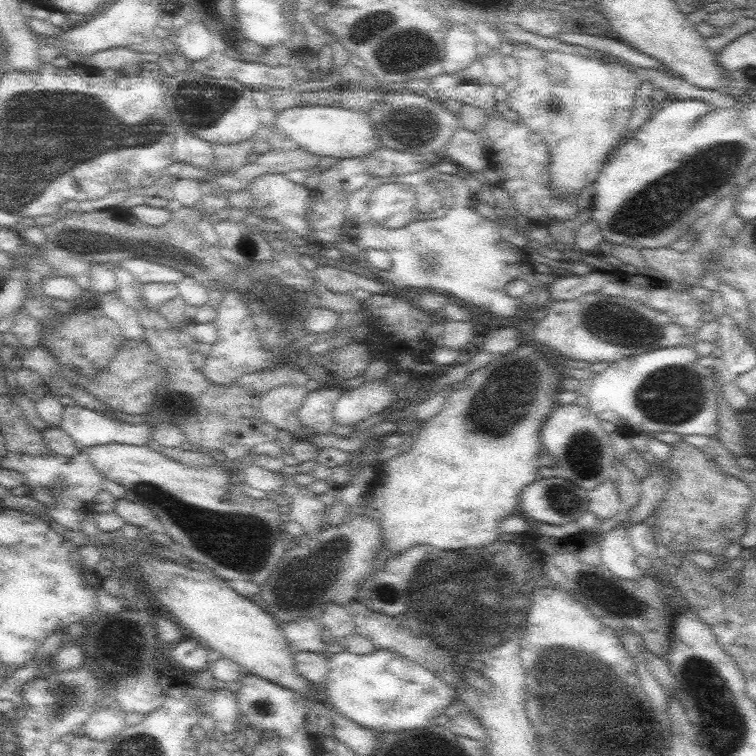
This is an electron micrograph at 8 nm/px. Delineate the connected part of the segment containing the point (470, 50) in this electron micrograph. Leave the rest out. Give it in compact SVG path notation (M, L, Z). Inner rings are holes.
M453 24L445 36L444 73L456 74L470 66L478 56L476 34L466 24Z

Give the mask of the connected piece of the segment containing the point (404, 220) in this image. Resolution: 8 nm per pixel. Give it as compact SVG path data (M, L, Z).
M389 180L372 191L368 211L374 220L390 229L433 216L419 207L414 187L395 180Z

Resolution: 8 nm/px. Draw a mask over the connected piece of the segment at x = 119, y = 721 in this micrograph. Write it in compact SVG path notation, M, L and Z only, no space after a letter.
M116 706L116 710L97 710L84 724L84 734L92 740L108 740L126 727L126 713Z

